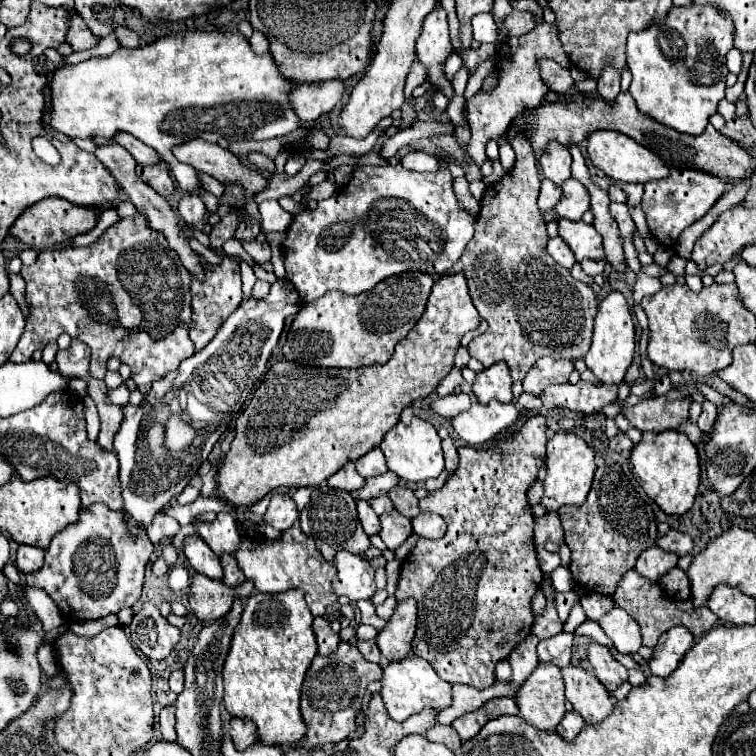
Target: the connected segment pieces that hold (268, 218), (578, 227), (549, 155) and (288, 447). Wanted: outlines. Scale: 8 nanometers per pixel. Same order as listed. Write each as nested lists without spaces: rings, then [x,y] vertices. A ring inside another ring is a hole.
[[[277,201],[259,203],[259,213],[261,213],[263,231],[287,231],[291,223],[291,215],[283,211]]]
[[[559,219],[559,235],[573,249],[573,253],[575,253],[575,257],[579,261],[585,259],[585,257],[589,257],[589,259],[605,259],[601,235],[595,231],[593,225],[587,225],[583,221]]]
[[[549,141],[541,159],[539,159],[541,171],[547,179],[551,179],[557,185],[563,185],[565,179],[571,177],[571,155],[565,145],[559,141]]]
[[[463,273],[445,275],[435,281],[423,317],[409,335],[395,345],[395,353],[387,363],[375,363],[365,369],[325,369],[281,359],[271,365],[255,389],[253,399],[237,417],[231,451],[225,457],[225,463],[221,463],[221,475],[217,475],[217,485],[221,487],[219,497],[233,505],[251,505],[277,487],[297,489],[325,483],[347,461],[355,461],[377,447],[385,433],[397,425],[401,411],[409,403],[419,397],[429,397],[435,391],[439,381],[453,369],[453,355],[461,337],[467,331],[477,329],[479,321],[481,317],[471,303]]]

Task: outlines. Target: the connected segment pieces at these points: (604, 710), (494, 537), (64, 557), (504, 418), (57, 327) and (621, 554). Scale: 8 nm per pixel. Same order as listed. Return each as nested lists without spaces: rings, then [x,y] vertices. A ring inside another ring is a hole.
[[[569,665],[561,671],[565,681],[565,697],[571,701],[573,709],[585,719],[587,725],[601,723],[613,711],[607,689],[593,673],[585,671],[583,667]]]
[[[531,415],[531,417],[527,417],[527,421],[519,429],[499,437],[497,441],[493,441],[485,447],[459,447],[459,467],[457,467],[457,471],[447,479],[447,483],[439,491],[433,491],[419,501],[419,507],[423,511],[439,513],[447,521],[447,533],[441,539],[435,539],[435,541],[431,541],[431,539],[419,539],[417,541],[415,549],[403,561],[395,597],[397,599],[415,597],[417,599],[419,617],[417,617],[417,629],[415,629],[415,637],[413,637],[413,653],[417,657],[429,661],[433,665],[433,669],[437,671],[437,675],[451,685],[461,683],[461,685],[471,685],[475,689],[491,687],[495,683],[495,665],[499,661],[507,659],[511,655],[511,651],[517,647],[517,643],[521,643],[521,639],[525,639],[525,635],[529,635],[529,631],[531,631],[531,625],[533,625],[531,599],[543,583],[543,573],[541,573],[539,561],[535,557],[535,543],[533,543],[533,523],[535,523],[535,519],[533,519],[533,513],[531,513],[531,505],[527,501],[527,489],[529,489],[529,483],[533,483],[537,479],[539,469],[545,465],[545,443],[547,443],[545,431],[547,431],[545,417],[543,415]]]
[[[93,503],[81,509],[77,523],[53,537],[45,551],[43,569],[25,575],[25,581],[29,587],[43,589],[69,621],[105,617],[107,611],[119,611],[137,603],[151,553],[153,545],[145,529],[139,527],[139,533],[133,537],[121,511],[111,511],[105,503]]]
[[[473,401],[467,411],[461,411],[449,421],[455,433],[459,435],[459,439],[463,439],[467,445],[483,445],[499,431],[507,427],[515,427],[519,421],[519,415],[521,411],[511,403],[481,405],[479,401]]]
[[[141,213],[131,219],[121,219],[89,247],[67,245],[63,249],[39,251],[37,261],[31,267],[21,269],[21,277],[27,283],[25,297],[31,303],[31,315],[27,317],[25,333],[9,357],[13,363],[29,361],[35,349],[45,349],[47,343],[55,341],[61,333],[67,333],[71,339],[79,339],[91,347],[89,375],[93,379],[103,379],[107,359],[117,357],[131,367],[137,389],[147,395],[153,381],[163,379],[169,371],[175,371],[183,359],[195,353],[189,339],[191,275],[185,271],[179,255],[165,243],[165,237],[159,231],[153,231]]]
[[[609,451],[595,471],[587,501],[579,507],[561,507],[559,517],[565,529],[565,543],[571,549],[571,573],[579,587],[613,595],[621,577],[635,567],[637,557],[655,545],[657,521],[647,493],[635,479],[629,459]]]

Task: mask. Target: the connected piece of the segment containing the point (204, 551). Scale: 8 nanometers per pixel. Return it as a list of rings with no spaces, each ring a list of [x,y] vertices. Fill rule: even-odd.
[[[199,535],[185,537],[185,541],[183,541],[183,553],[185,553],[189,565],[197,573],[203,573],[203,575],[207,575],[211,579],[221,581],[223,569],[219,565],[219,557],[209,549],[209,545]]]

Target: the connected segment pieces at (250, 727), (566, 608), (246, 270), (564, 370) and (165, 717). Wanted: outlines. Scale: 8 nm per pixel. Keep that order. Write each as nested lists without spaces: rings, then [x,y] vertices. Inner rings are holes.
[[[231,719],[231,739],[235,743],[237,749],[247,749],[249,745],[255,745],[259,743],[259,737],[257,737],[257,727],[253,721],[249,719]]]
[[[553,591],[553,603],[555,603],[555,609],[557,609],[561,621],[565,621],[569,617],[569,611],[571,611],[575,599],[577,597],[573,593],[557,593],[557,591]]]
[[[245,261],[240,263],[241,277],[242,277],[242,291],[243,299],[249,299],[252,297],[251,292],[254,284],[257,281],[257,277],[254,274],[252,267]]]
[[[541,357],[541,359],[535,361],[535,365],[525,375],[523,389],[531,395],[539,395],[549,385],[567,383],[571,371],[573,371],[573,361],[569,361],[569,359]]]
[[[175,705],[163,707],[159,713],[159,723],[161,723],[161,735],[165,741],[175,741],[177,731],[175,731]]]

